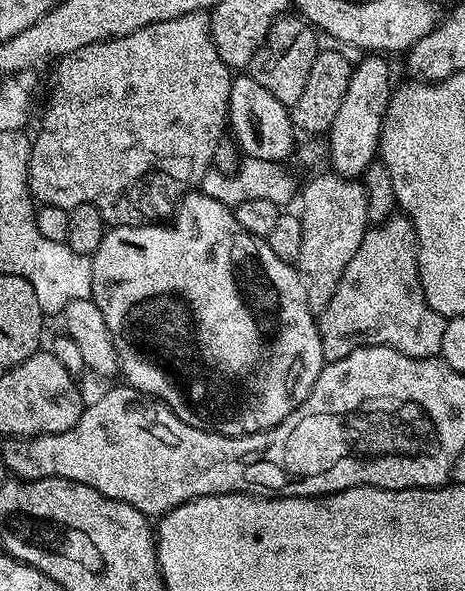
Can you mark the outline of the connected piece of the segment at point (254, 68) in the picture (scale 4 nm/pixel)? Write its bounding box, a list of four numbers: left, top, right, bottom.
[247,16,319,107]

